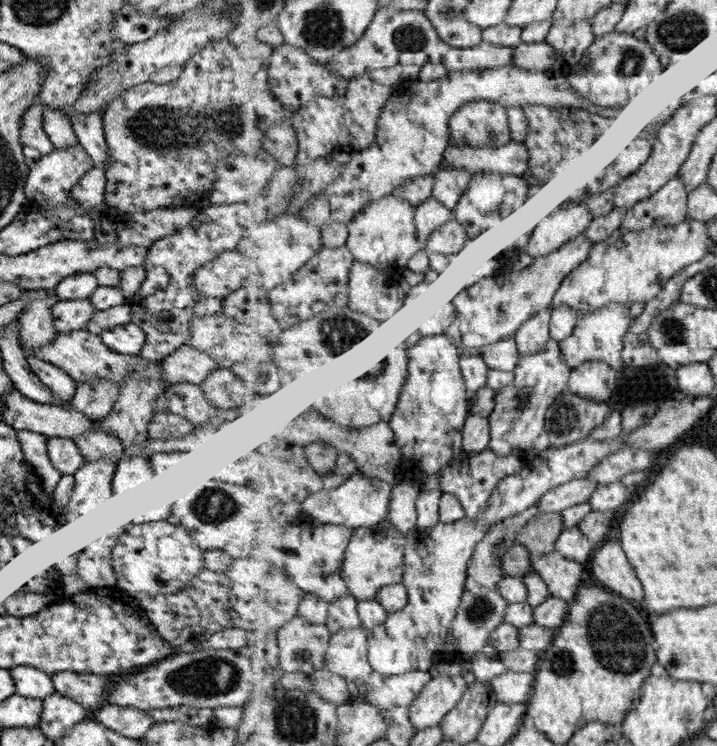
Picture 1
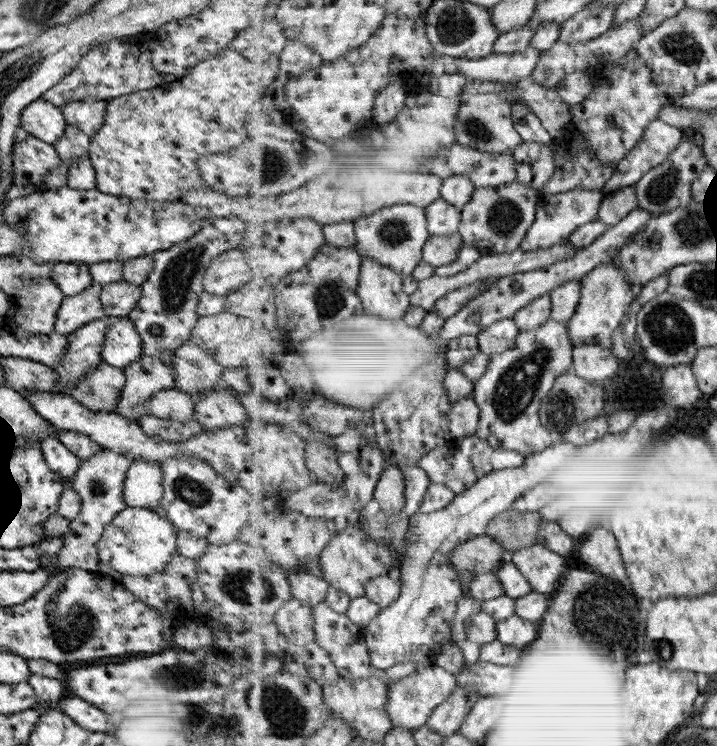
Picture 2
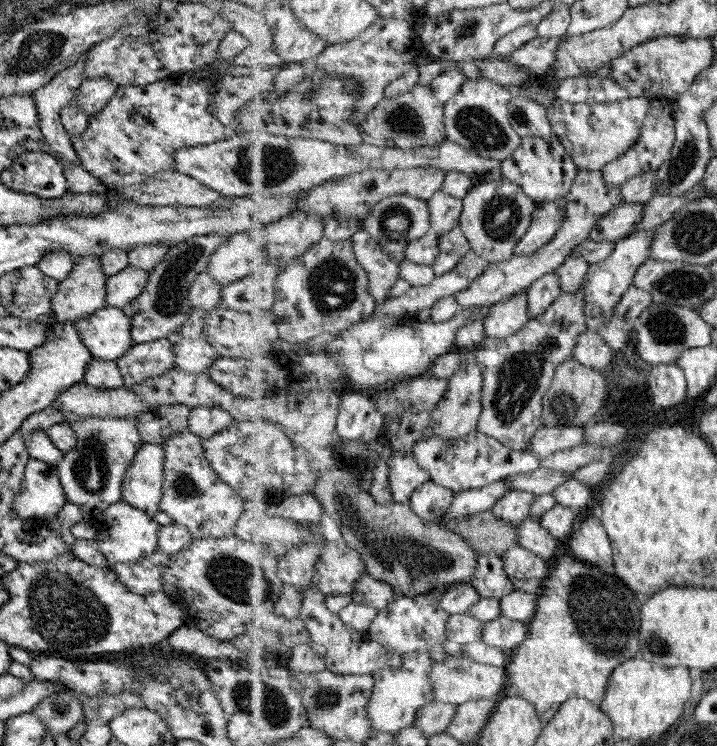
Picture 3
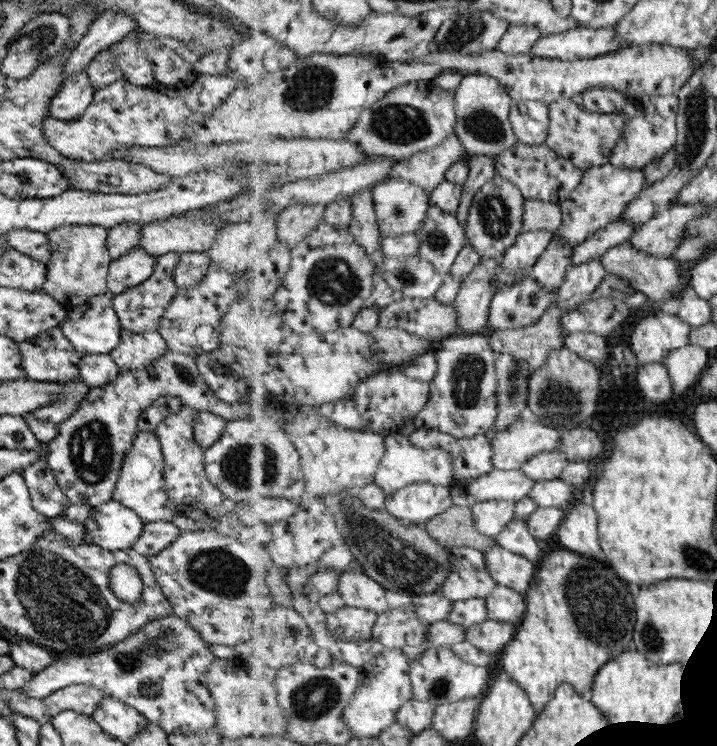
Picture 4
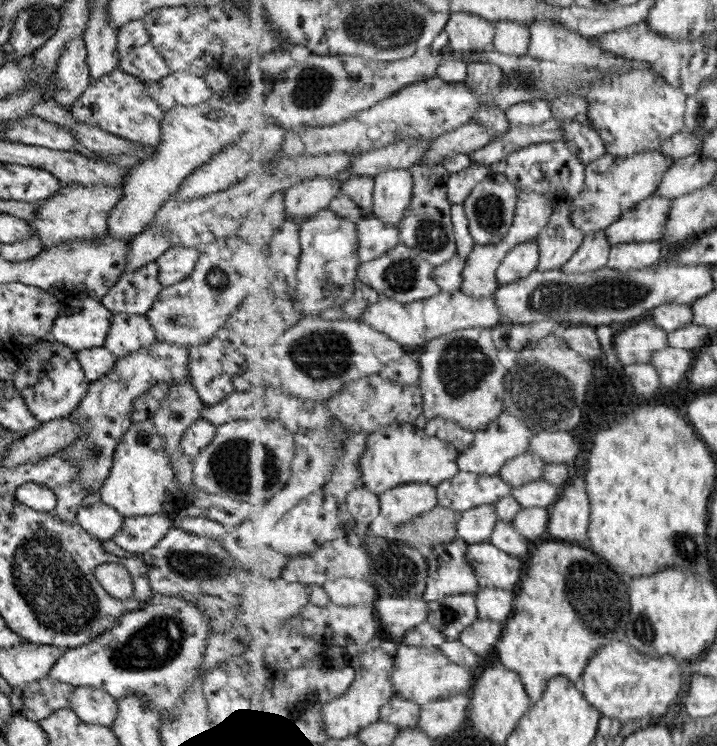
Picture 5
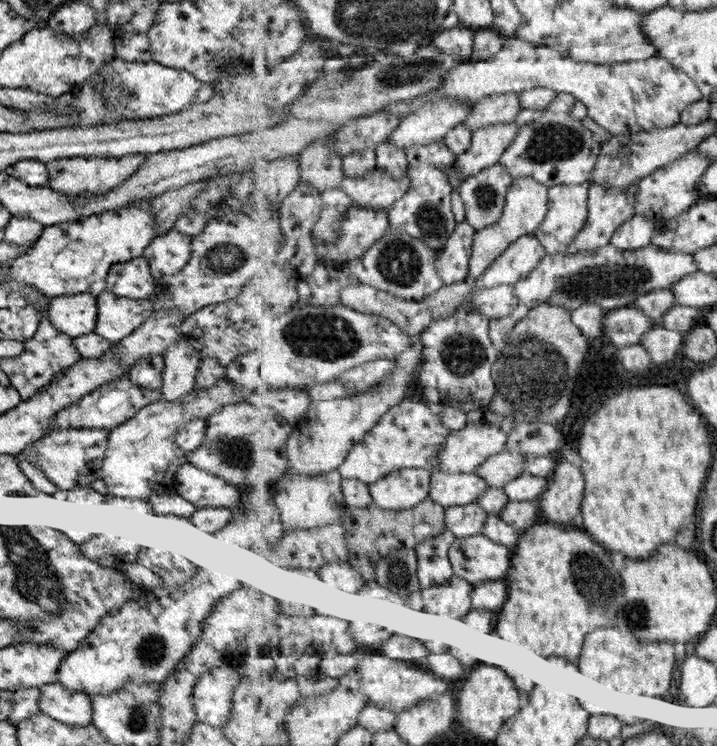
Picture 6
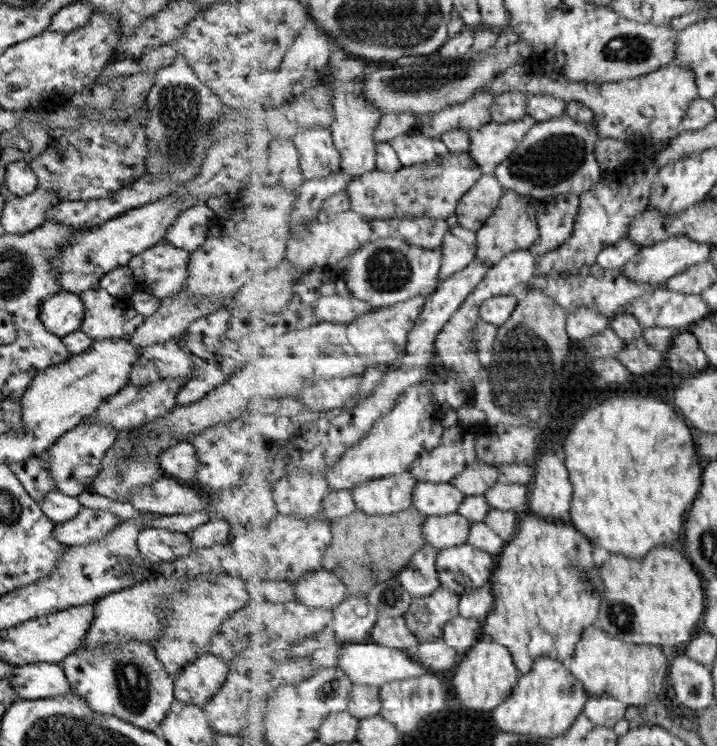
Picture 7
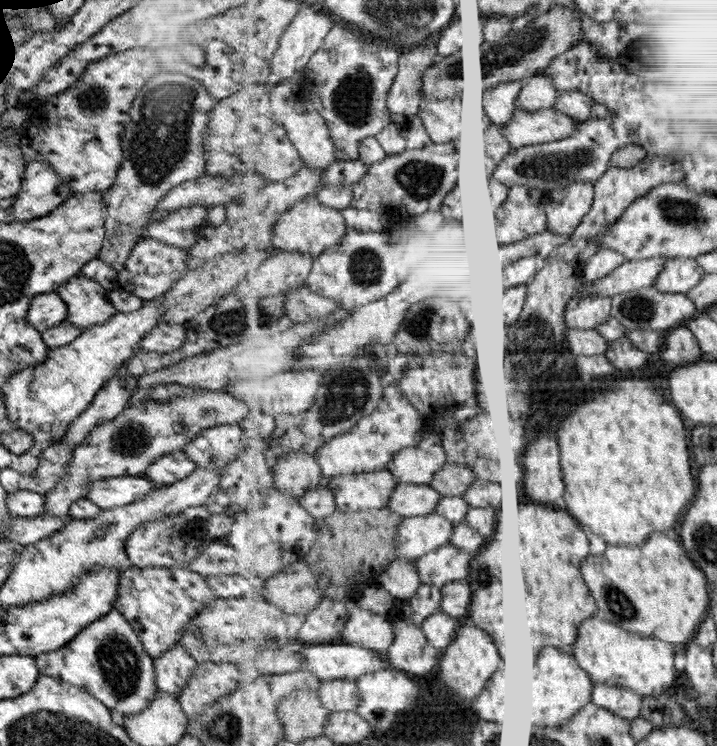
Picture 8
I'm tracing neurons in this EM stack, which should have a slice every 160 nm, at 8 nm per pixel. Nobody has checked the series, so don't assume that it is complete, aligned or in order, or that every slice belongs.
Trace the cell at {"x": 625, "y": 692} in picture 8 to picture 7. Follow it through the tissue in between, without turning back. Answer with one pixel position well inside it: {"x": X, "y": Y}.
{"x": 605, "y": 710}

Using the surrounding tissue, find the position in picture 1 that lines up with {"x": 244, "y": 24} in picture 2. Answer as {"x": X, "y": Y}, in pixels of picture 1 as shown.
{"x": 236, "y": 13}

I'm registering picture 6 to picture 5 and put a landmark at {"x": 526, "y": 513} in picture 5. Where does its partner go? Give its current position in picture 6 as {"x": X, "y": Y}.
{"x": 528, "y": 505}

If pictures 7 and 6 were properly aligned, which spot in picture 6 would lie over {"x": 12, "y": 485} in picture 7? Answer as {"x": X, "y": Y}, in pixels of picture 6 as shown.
{"x": 15, "y": 473}

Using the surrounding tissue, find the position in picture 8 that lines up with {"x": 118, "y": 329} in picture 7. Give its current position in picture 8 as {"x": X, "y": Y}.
{"x": 111, "y": 329}

